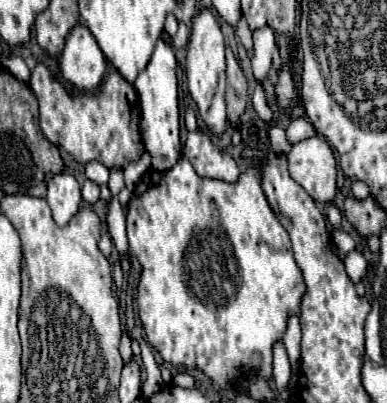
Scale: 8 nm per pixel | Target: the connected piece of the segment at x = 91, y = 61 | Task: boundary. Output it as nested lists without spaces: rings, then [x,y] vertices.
[[[76,24],[68,34],[62,56],[62,76],[82,90],[94,90],[106,72],[106,56],[84,24]]]

